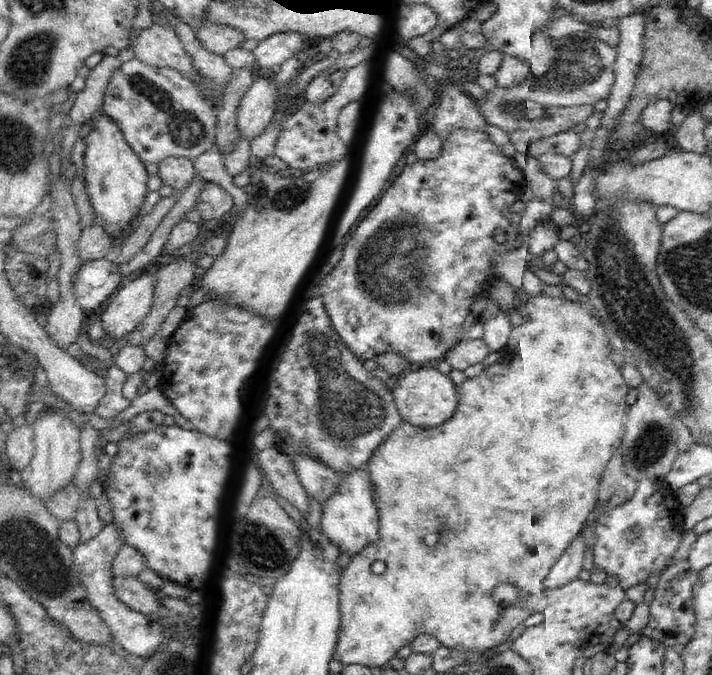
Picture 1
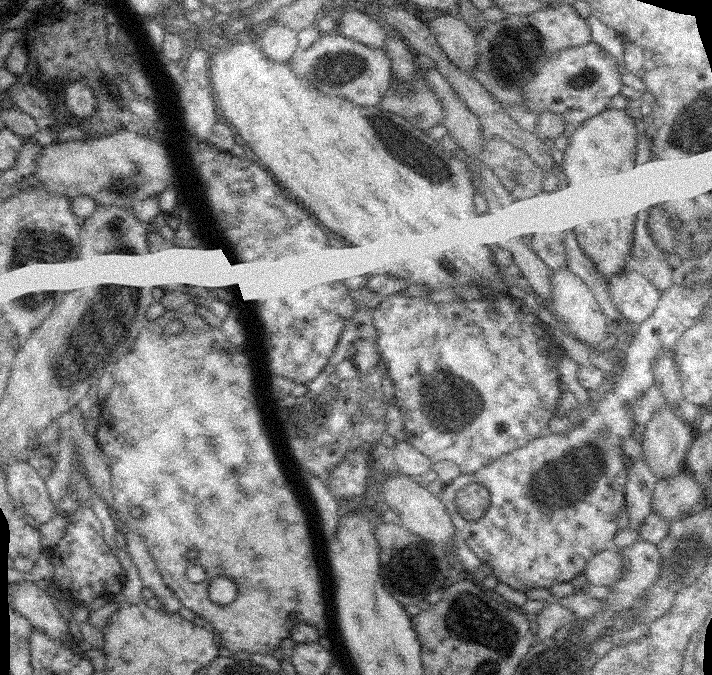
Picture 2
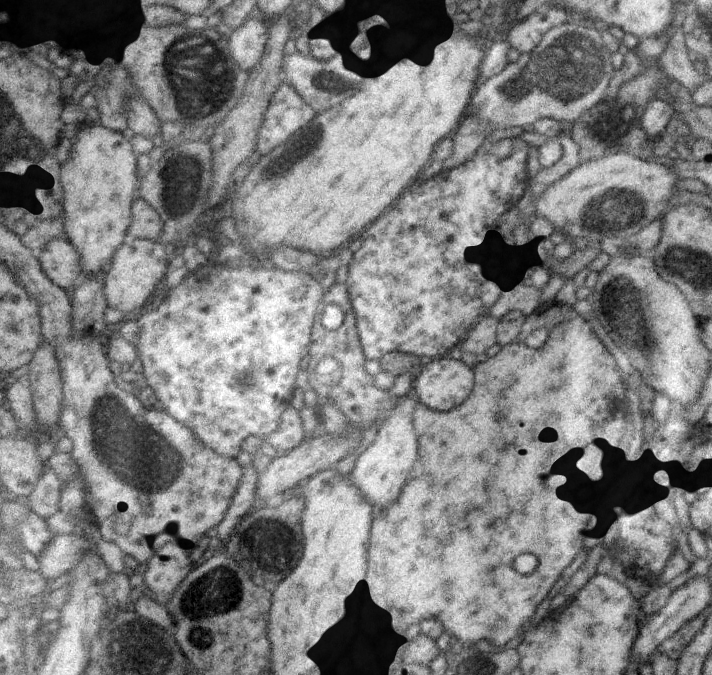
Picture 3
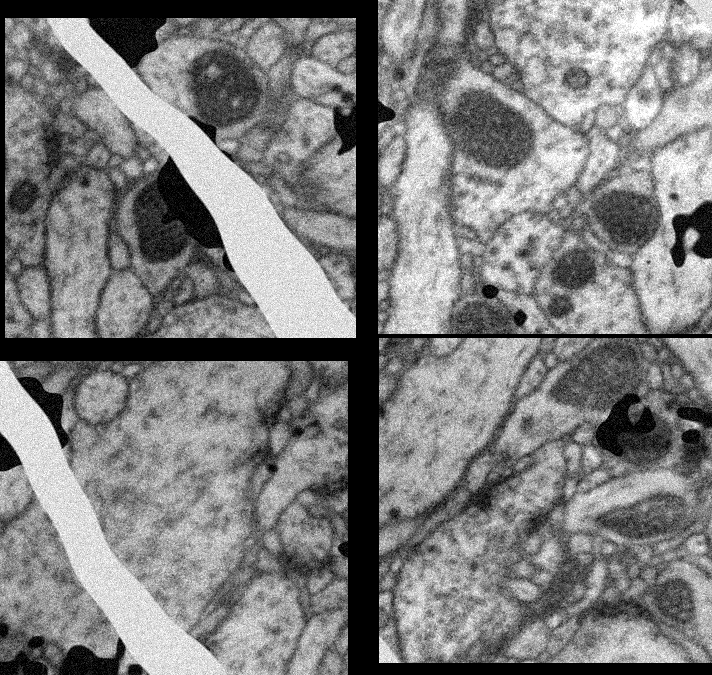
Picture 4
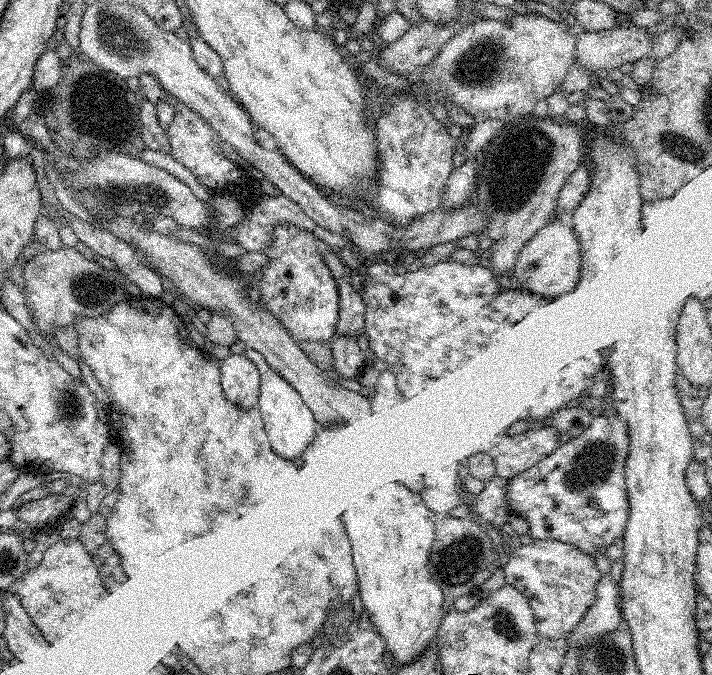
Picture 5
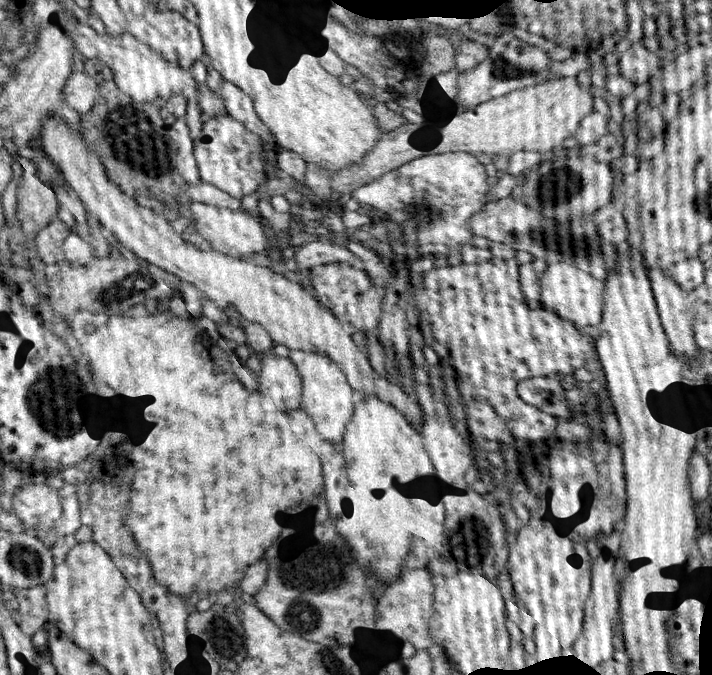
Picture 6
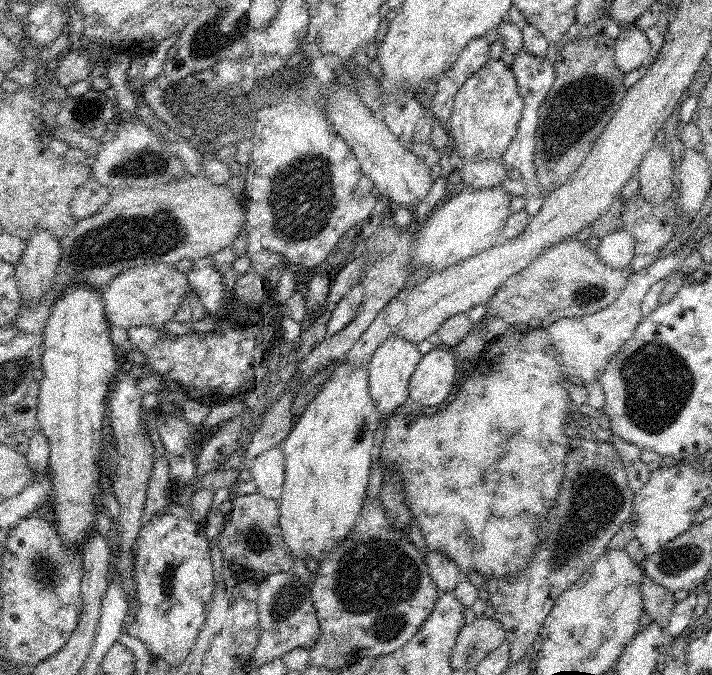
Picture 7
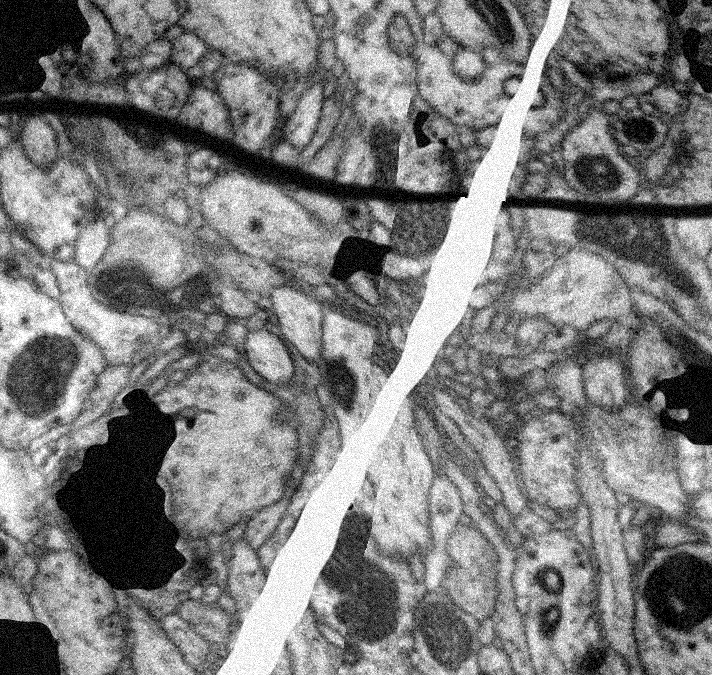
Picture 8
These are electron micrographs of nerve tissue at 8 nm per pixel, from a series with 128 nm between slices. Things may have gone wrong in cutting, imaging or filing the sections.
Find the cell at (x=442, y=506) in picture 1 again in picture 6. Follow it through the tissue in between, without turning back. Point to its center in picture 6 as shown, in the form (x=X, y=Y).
(x=216, y=473)

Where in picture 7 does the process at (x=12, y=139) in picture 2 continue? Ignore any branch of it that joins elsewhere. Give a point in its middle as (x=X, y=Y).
(x=649, y=226)

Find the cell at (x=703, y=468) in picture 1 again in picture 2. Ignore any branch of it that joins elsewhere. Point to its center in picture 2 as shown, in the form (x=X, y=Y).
(x=28, y=490)

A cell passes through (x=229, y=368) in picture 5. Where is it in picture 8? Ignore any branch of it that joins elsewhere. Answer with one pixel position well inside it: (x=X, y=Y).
(x=266, y=353)

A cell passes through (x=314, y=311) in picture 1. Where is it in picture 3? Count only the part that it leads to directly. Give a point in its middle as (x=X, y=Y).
(x=353, y=390)

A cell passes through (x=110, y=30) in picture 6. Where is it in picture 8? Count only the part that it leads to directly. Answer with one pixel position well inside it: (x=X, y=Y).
(x=96, y=44)

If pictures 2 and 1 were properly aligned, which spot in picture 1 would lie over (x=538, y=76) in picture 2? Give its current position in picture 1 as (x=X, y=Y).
(x=184, y=108)

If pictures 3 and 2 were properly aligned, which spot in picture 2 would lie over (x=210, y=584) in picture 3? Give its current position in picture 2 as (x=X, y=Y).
(x=483, y=610)

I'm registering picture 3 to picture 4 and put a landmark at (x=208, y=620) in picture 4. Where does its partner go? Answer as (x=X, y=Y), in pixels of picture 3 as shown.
(x=547, y=616)

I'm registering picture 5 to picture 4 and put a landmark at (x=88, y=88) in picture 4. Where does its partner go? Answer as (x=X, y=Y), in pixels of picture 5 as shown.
(x=610, y=37)

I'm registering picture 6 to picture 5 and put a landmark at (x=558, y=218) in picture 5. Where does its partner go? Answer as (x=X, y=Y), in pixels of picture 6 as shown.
(x=580, y=255)

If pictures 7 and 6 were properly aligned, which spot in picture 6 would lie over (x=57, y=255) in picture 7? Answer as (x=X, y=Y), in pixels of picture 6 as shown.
(x=651, y=274)

